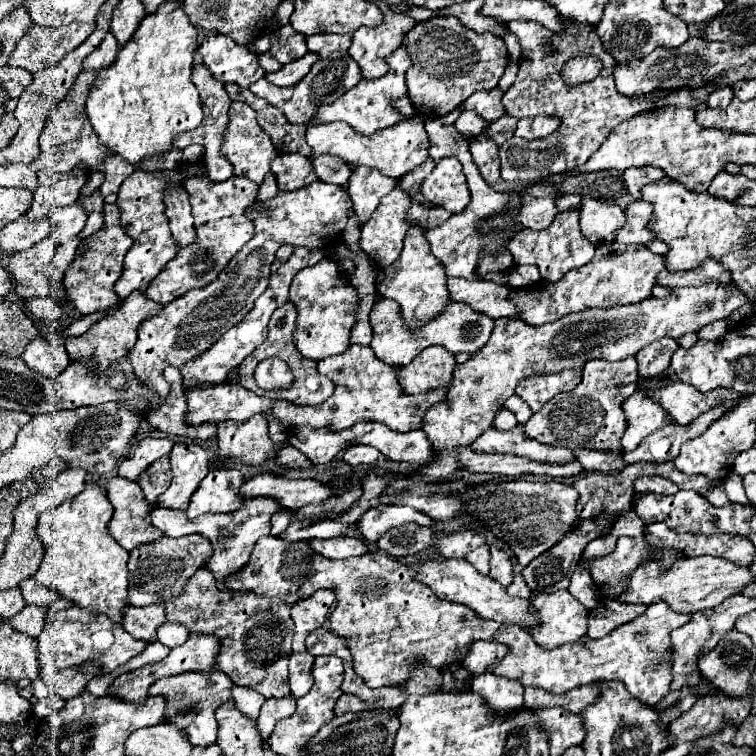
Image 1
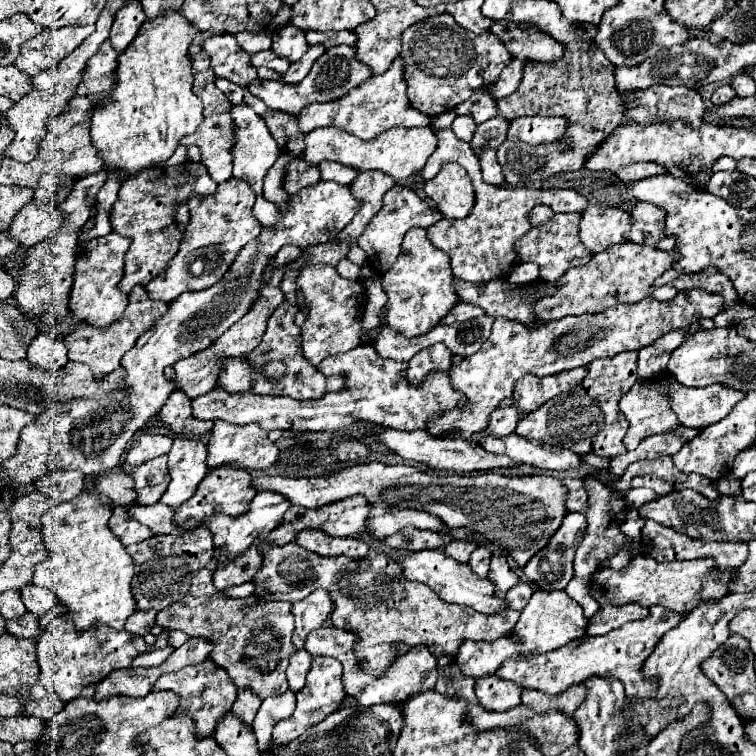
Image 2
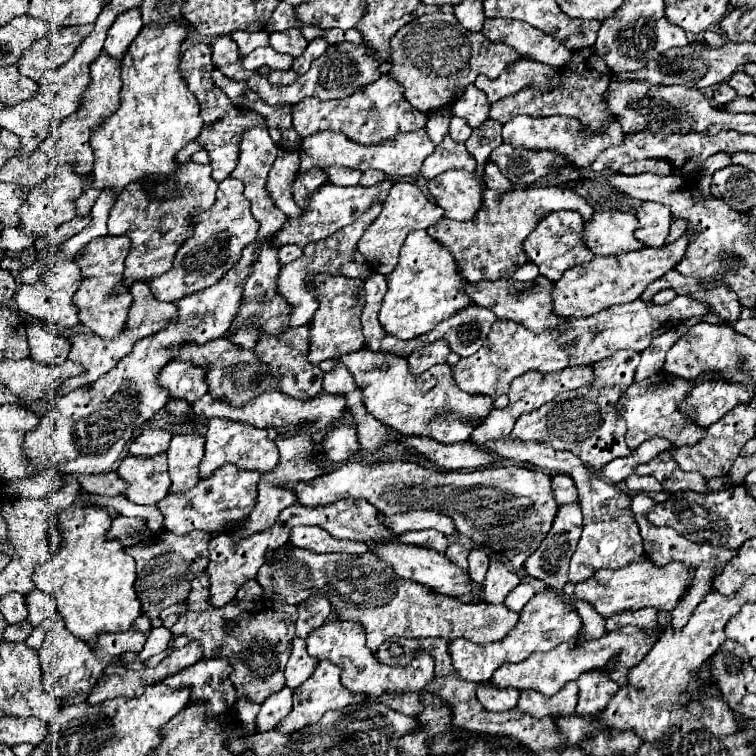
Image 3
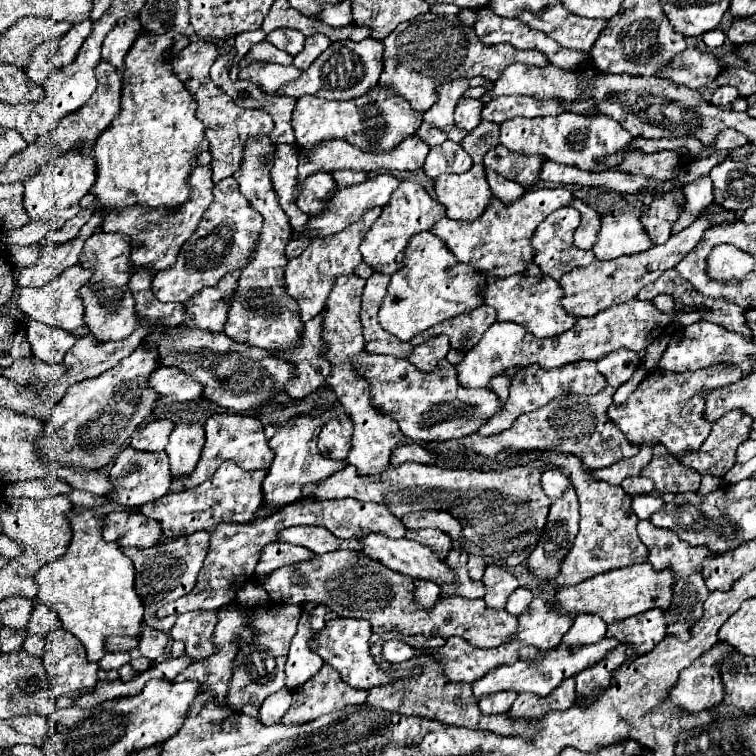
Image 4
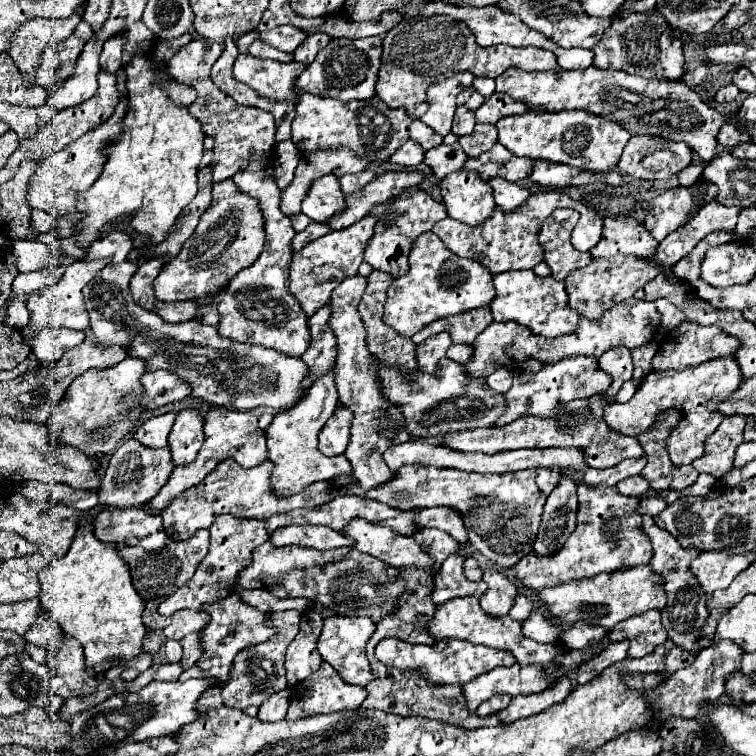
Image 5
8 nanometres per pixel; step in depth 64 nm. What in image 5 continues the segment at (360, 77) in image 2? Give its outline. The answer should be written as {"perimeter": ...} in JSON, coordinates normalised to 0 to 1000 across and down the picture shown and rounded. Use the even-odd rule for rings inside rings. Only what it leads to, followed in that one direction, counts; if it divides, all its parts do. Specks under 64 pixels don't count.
{"perimeter":[[[442,50],[431,63],[421,69],[415,82],[394,101],[392,111],[397,122],[410,122],[429,130],[447,130],[447,132],[489,132],[495,130],[495,111],[500,103],[503,90],[503,71],[505,71],[505,50]]]}

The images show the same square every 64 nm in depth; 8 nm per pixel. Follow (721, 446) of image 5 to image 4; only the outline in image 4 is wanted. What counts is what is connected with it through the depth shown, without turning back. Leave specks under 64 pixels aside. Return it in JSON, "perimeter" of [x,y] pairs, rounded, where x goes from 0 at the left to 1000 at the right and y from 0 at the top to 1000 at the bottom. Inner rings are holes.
{"perimeter":[[[963,545],[958,553],[944,558],[942,571],[931,582],[926,598],[907,603],[902,614],[918,619],[926,627],[958,630],[974,614],[974,593],[989,582],[992,569],[995,553],[989,553],[984,545]]]}

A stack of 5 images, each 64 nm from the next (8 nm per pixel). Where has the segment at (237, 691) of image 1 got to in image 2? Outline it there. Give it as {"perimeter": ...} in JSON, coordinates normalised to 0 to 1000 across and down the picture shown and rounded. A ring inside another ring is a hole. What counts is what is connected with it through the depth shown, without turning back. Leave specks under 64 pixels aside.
{"perimeter":[[[315,913],[315,923],[310,929],[307,942],[311,943],[325,958],[333,959],[339,942],[344,937],[344,926],[331,913]]]}

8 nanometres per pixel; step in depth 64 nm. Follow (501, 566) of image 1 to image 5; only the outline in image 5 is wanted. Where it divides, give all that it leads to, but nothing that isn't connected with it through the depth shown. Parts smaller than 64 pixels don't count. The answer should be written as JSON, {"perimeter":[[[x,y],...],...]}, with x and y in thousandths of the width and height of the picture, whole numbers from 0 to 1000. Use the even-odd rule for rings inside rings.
{"perimeter":[[[653,754],[640,757],[640,770],[646,772],[646,780],[635,791],[638,807],[656,817],[669,815],[675,810],[675,804],[680,802],[680,791],[685,788],[683,772]]]}

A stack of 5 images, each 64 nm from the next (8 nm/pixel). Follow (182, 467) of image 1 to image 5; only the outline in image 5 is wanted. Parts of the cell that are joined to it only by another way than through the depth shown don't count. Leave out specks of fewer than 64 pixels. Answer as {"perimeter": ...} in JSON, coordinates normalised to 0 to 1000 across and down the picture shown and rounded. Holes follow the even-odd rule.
{"perimeter":[[[259,540],[235,545],[233,558],[222,574],[222,590],[228,595],[230,614],[249,614],[251,608],[257,608],[270,585],[267,558],[267,548]]]}

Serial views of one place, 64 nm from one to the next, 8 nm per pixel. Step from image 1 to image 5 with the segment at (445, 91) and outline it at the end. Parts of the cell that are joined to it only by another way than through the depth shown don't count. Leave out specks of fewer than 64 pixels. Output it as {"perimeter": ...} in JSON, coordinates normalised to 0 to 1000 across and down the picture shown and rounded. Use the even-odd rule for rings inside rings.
{"perimeter":[[[540,21],[508,48],[505,87],[500,95],[497,124],[516,143],[534,143],[540,153],[556,156],[563,148],[563,116],[601,95],[622,93],[627,101],[661,101],[672,87],[685,87],[696,95],[730,93],[738,87],[735,74],[717,63],[677,63],[677,61],[648,61],[638,63],[630,58],[627,45],[616,32],[598,21]]]}

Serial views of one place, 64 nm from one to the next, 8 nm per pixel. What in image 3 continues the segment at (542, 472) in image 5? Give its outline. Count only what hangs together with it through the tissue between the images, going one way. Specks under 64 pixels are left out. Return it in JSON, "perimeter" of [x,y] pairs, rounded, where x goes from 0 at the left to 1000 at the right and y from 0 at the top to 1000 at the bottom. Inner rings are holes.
{"perimeter":[[[730,627],[728,638],[730,638],[730,653],[733,653],[738,667],[762,664],[765,661],[765,656],[762,656],[765,651],[762,651],[759,638],[754,635],[754,630],[749,630],[749,627]]]}

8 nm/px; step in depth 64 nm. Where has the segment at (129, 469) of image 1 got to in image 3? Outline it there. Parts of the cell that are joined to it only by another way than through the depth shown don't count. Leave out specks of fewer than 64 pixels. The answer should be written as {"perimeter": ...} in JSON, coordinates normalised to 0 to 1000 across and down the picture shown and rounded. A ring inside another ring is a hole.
{"perimeter":[[[220,566],[188,569],[185,577],[180,577],[175,582],[175,587],[169,590],[169,598],[175,603],[204,603],[204,601],[220,598],[220,593],[225,587],[225,577],[228,577],[228,571]]]}

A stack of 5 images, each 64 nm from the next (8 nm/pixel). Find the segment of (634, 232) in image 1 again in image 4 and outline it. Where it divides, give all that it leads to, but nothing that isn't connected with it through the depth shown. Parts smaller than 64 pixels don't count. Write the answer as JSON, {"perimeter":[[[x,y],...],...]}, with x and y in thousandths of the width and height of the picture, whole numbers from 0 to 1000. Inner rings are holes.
{"perimeter":[[[889,251],[881,254],[881,259],[865,262],[860,275],[849,280],[847,294],[865,323],[878,323],[886,315],[889,299],[902,283],[902,272],[907,272],[907,262],[902,259],[902,254]]]}

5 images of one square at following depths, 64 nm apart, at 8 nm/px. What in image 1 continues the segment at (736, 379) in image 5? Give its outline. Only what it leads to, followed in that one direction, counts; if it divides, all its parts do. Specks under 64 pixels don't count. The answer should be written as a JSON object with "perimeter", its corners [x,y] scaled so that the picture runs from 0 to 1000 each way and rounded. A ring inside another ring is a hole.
{"perimeter":[[[847,513],[828,532],[823,532],[823,542],[831,556],[831,566],[823,577],[823,593],[828,598],[841,595],[849,579],[854,579],[857,574],[889,561],[884,545],[873,537],[873,532],[862,529],[862,524],[849,519]]]}

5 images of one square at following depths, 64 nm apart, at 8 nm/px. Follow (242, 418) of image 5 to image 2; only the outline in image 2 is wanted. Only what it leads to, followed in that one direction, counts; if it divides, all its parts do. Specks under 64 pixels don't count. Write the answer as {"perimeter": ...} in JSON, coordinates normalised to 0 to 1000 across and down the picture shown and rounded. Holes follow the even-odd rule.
{"perimeter":[[[283,556],[283,566],[278,571],[278,585],[275,585],[275,619],[288,619],[296,614],[310,614],[323,622],[354,622],[368,611],[370,595],[362,585],[357,585],[354,574],[347,566],[339,566],[341,561],[304,561],[296,556]]]}

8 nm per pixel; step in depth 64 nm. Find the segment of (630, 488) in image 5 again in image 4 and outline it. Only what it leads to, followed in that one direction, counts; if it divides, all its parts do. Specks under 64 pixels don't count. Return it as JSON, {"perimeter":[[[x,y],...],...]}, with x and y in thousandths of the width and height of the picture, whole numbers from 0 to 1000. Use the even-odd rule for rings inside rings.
{"perimeter":[[[836,630],[836,632],[828,632],[820,643],[823,643],[823,648],[828,648],[833,656],[865,651],[865,638],[857,635],[857,632],[852,632],[852,630]]]}

